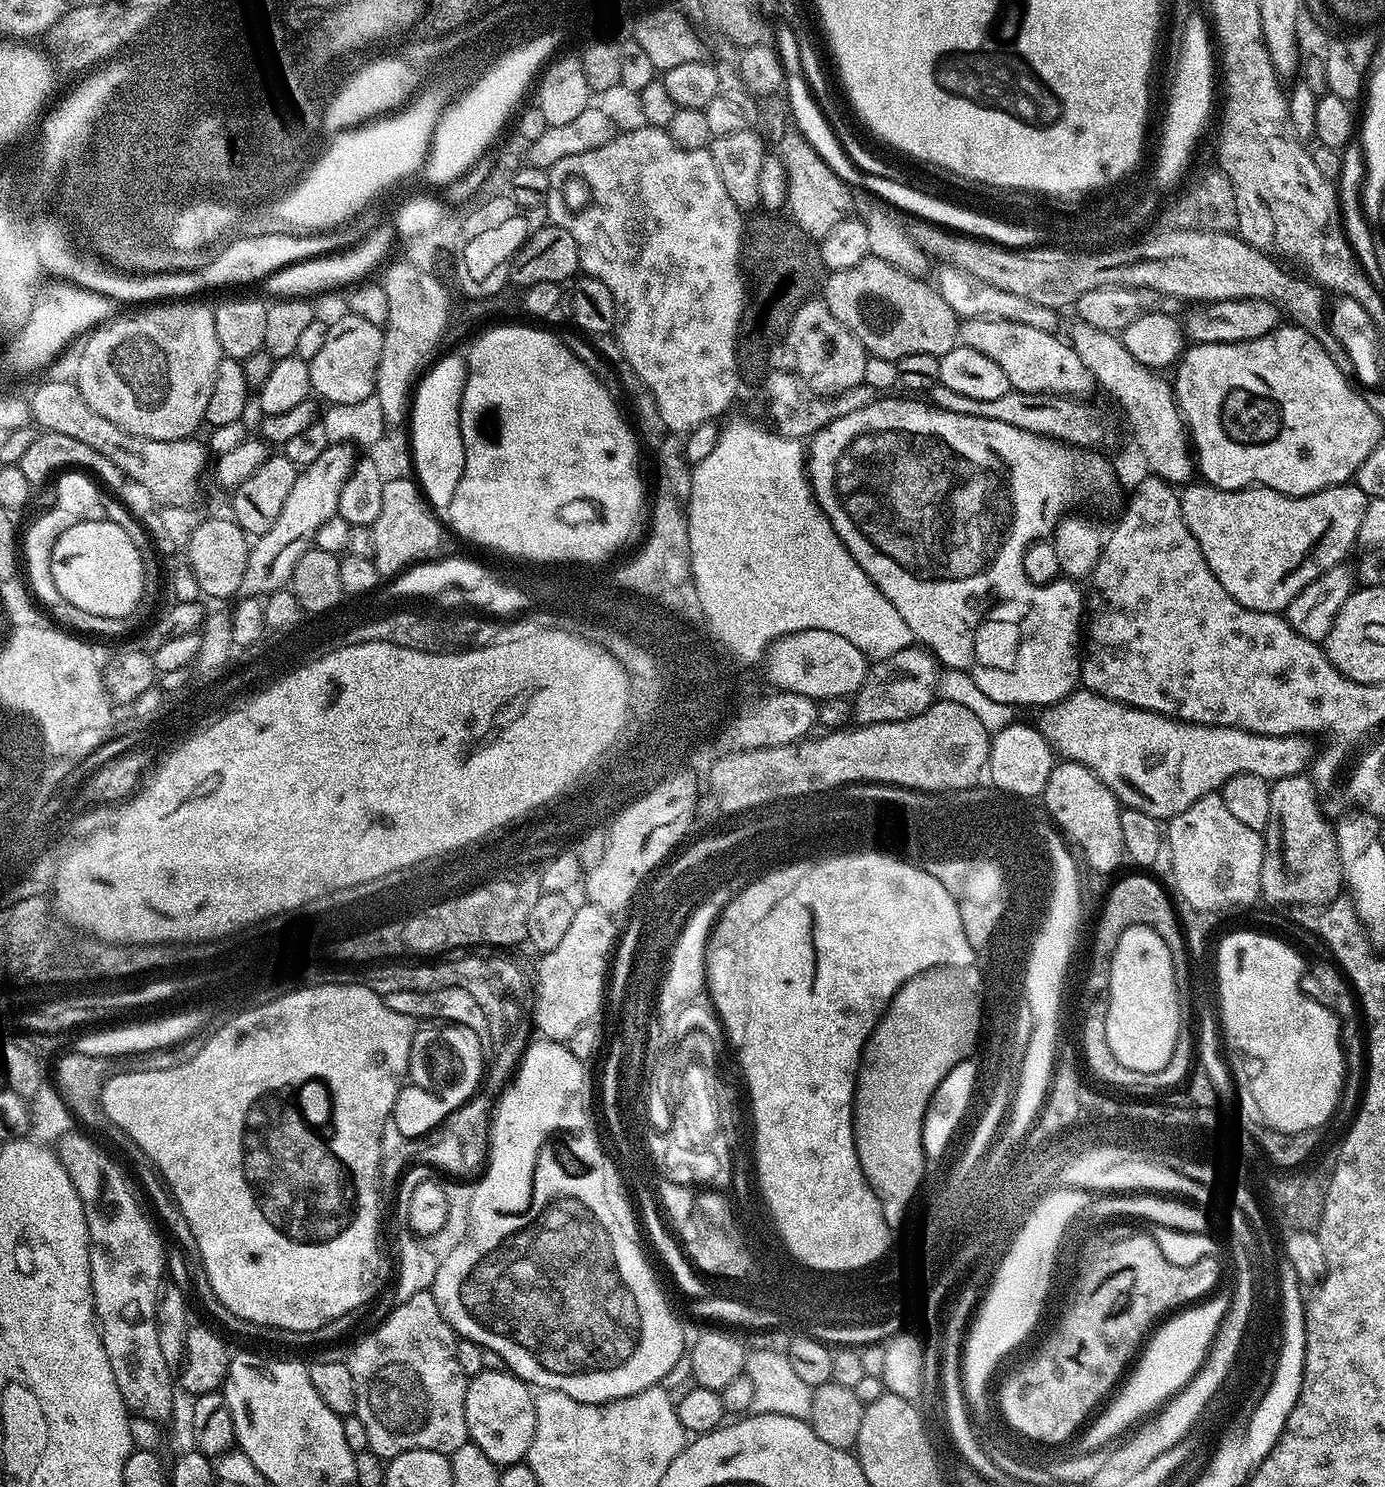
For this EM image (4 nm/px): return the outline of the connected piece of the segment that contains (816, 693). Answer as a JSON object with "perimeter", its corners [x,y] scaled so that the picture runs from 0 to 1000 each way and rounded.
{"perimeter":[[[579,424],[568,428],[560,434],[557,441],[557,459],[590,472],[602,470],[603,468],[617,469],[628,454],[627,442],[619,437],[617,432],[608,429],[608,426],[599,426],[599,424]]]}

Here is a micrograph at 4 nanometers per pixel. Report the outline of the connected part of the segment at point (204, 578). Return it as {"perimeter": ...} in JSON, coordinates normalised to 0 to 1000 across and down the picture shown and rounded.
{"perimeter":[[[149,348],[136,360],[134,367],[134,372],[136,371],[134,382],[139,385],[148,401],[157,401],[157,403],[162,403],[164,401],[170,401],[171,400],[170,398],[173,399],[175,396],[180,371],[180,361],[170,353],[170,350]]]}

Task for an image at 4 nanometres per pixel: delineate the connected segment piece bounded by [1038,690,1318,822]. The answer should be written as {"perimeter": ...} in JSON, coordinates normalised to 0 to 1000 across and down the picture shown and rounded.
{"perimeter":[[[778,464],[768,471],[756,474],[749,485],[757,500],[766,509],[775,514],[783,514],[805,534],[812,543],[825,545],[834,551],[843,552],[853,547],[865,537],[874,533],[883,531],[884,527],[894,521],[905,521],[908,523],[921,526],[926,523],[944,520],[951,510],[950,500],[947,494],[935,492],[931,495],[915,495],[905,494],[896,490],[874,490],[872,488],[854,487],[843,482],[837,482],[835,479],[828,479],[826,476],[817,476],[814,473],[808,473],[806,471],[799,471],[791,465]]]}

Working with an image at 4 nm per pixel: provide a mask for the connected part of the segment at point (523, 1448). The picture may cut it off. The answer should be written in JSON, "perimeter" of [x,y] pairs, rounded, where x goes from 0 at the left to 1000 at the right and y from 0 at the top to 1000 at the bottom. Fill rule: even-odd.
{"perimeter":[[[366,921],[344,923],[339,927],[336,935],[336,959],[340,970],[344,971],[359,986],[376,984],[381,978],[387,961],[385,934]]]}

